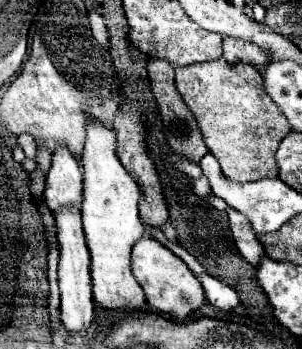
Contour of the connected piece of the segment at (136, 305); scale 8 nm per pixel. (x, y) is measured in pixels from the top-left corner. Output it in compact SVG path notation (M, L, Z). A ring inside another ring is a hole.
M87 120L87 138L81 156L83 166L83 230L91 252L93 298L107 310L141 310L145 294L131 274L131 248L143 236L139 220L139 186L121 166L115 154L115 132L101 120Z

